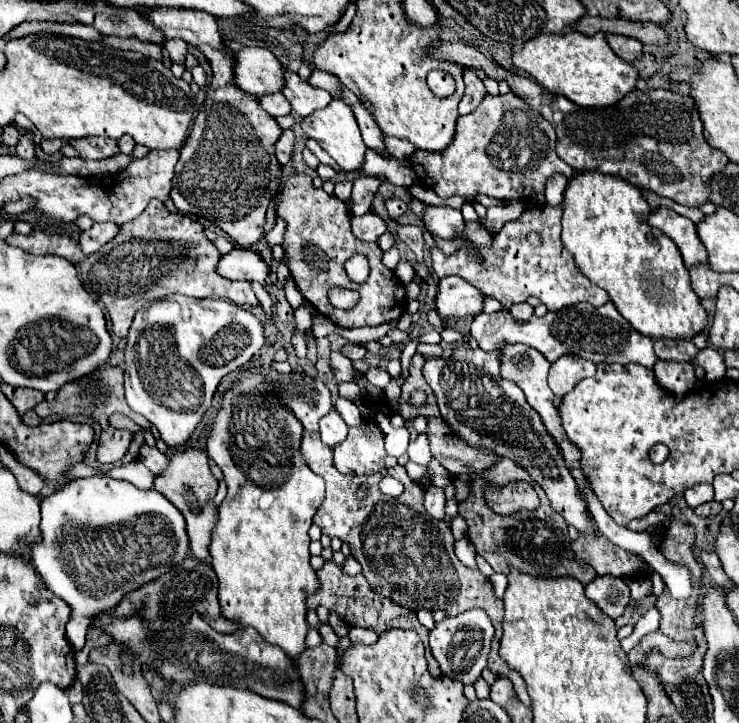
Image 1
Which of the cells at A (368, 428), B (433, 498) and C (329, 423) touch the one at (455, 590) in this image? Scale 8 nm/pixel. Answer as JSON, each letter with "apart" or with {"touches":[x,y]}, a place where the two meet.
{"A":{"touches":[356,475]},"B":{"touches":[426,509]},"C":{"touches":[322,441]}}

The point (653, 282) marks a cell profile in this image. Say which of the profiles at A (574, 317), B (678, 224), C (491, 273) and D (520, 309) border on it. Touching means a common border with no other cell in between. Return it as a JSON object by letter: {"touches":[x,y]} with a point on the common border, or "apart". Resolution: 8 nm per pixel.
{"A":{"touches":[629,322]},"B":{"touches":[667,237]},"C":{"touches":[574,257]},"D":"apart"}

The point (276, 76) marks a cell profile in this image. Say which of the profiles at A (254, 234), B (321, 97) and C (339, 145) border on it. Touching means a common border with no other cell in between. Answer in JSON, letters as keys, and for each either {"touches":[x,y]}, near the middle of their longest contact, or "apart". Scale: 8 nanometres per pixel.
{"A":{"touches":[236,84]},"B":{"touches":[283,80]},"C":"apart"}

